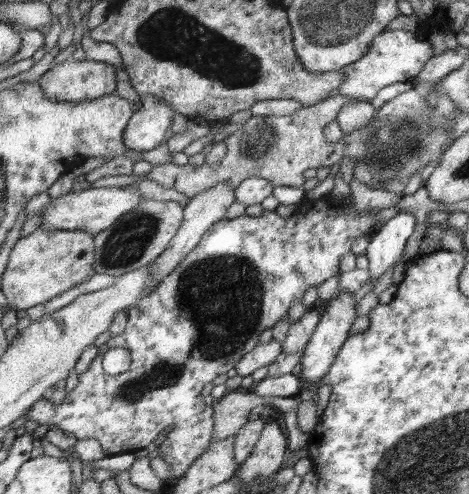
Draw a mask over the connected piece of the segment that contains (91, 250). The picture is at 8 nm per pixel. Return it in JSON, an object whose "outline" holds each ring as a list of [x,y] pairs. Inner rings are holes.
{"outline":[[[38,228],[17,240],[4,274],[1,291],[14,309],[23,314],[28,308],[61,295],[84,283],[94,274],[96,235],[75,229]]]}

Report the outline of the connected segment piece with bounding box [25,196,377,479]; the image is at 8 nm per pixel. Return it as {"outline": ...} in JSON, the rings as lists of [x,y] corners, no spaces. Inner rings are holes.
{"outline":[[[322,196],[319,200],[308,200],[304,199],[299,205],[298,210],[295,212],[291,217],[289,218],[282,218],[282,216],[279,216],[276,211],[269,212],[266,211],[262,216],[258,216],[258,218],[253,218],[252,216],[242,216],[233,220],[222,220],[220,223],[217,223],[215,227],[212,227],[210,230],[206,232],[206,234],[203,235],[203,240],[196,246],[195,250],[191,252],[191,254],[188,254],[187,258],[184,258],[183,262],[180,262],[179,266],[175,268],[175,270],[171,273],[171,275],[168,275],[165,279],[162,279],[157,288],[148,296],[144,297],[142,301],[140,301],[136,306],[130,308],[130,311],[127,314],[127,322],[126,327],[124,328],[124,332],[120,334],[113,335],[107,342],[100,345],[100,347],[96,348],[97,355],[93,359],[92,363],[88,366],[88,369],[86,372],[82,372],[82,374],[78,375],[79,381],[78,385],[69,393],[66,393],[64,396],[64,401],[56,408],[56,404],[54,402],[50,401],[49,399],[40,399],[40,402],[36,403],[34,407],[32,407],[32,411],[26,412],[25,416],[27,417],[28,421],[32,421],[33,423],[37,423],[39,425],[48,425],[50,426],[56,426],[56,428],[59,428],[60,430],[64,432],[68,432],[69,434],[72,434],[74,438],[77,438],[77,440],[90,440],[90,438],[94,438],[94,440],[98,440],[100,442],[102,448],[104,448],[104,452],[106,452],[106,455],[114,455],[114,454],[121,454],[121,453],[134,453],[134,450],[140,450],[142,448],[146,448],[150,444],[150,442],[154,442],[156,438],[158,438],[158,434],[164,430],[164,428],[168,428],[168,426],[174,426],[174,430],[172,432],[168,433],[168,436],[166,436],[165,440],[158,446],[160,449],[160,452],[158,452],[158,456],[160,458],[163,458],[166,460],[166,462],[170,463],[170,467],[172,467],[172,478],[182,478],[184,474],[190,468],[192,467],[192,464],[194,464],[195,460],[199,458],[200,455],[204,454],[204,451],[208,450],[208,447],[212,446],[212,426],[215,426],[215,420],[212,420],[212,406],[204,404],[202,402],[202,398],[200,398],[200,390],[204,388],[204,384],[206,382],[212,382],[218,374],[226,374],[228,370],[232,370],[232,368],[235,368],[236,363],[240,362],[240,359],[243,358],[244,355],[248,354],[248,352],[254,350],[256,346],[258,346],[259,343],[259,334],[262,334],[267,329],[271,329],[275,326],[276,323],[281,322],[284,320],[284,318],[287,318],[288,313],[290,312],[290,305],[294,303],[294,301],[300,301],[302,300],[302,296],[304,295],[304,292],[306,290],[309,290],[312,286],[318,286],[322,284],[322,282],[325,282],[328,280],[328,278],[331,278],[332,276],[335,276],[336,274],[340,274],[340,259],[342,259],[342,255],[350,252],[350,246],[352,246],[352,240],[356,240],[356,238],[360,238],[370,230],[370,226],[372,226],[372,220],[370,220],[370,216],[368,216],[368,212],[377,212],[377,211],[356,211],[353,208],[353,205],[350,203],[348,205],[344,204],[338,204],[334,202],[334,200],[330,199],[330,196]],[[111,348],[126,348],[130,351],[130,358],[131,358],[131,364],[130,368],[126,370],[126,372],[122,372],[122,374],[118,374],[116,376],[111,376],[102,368],[102,361],[103,356],[108,349]]]}

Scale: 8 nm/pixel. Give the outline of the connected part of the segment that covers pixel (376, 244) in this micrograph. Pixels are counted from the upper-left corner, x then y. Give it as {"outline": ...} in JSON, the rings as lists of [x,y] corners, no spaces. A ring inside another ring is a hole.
{"outline":[[[403,211],[397,212],[391,220],[380,226],[378,232],[369,240],[365,251],[369,260],[370,279],[382,276],[382,272],[386,272],[400,260],[406,242],[414,232],[414,226],[414,215]]]}

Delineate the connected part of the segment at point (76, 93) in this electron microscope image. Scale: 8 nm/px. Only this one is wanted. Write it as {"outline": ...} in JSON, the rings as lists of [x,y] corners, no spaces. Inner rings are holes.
{"outline":[[[88,59],[64,61],[52,65],[38,80],[38,83],[53,101],[79,103],[83,100],[100,99],[114,93],[118,86],[118,72],[114,65],[106,62]]]}

